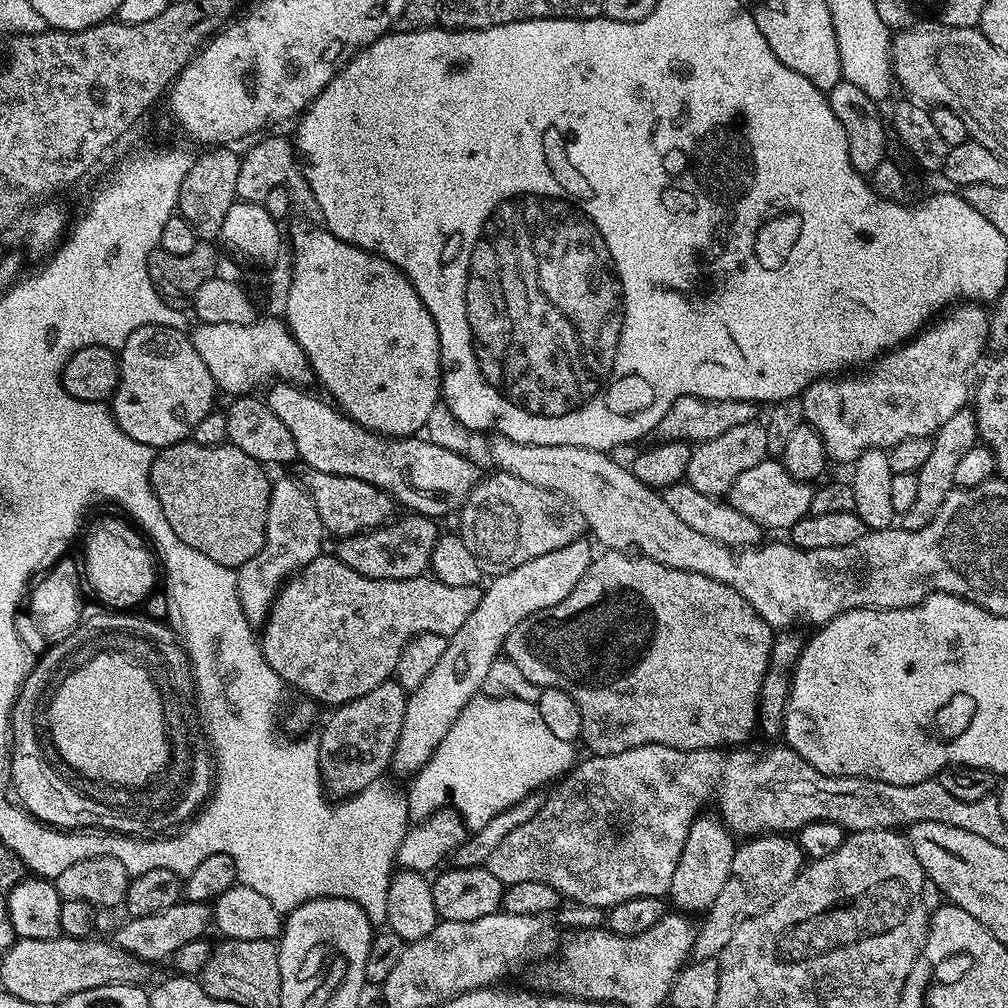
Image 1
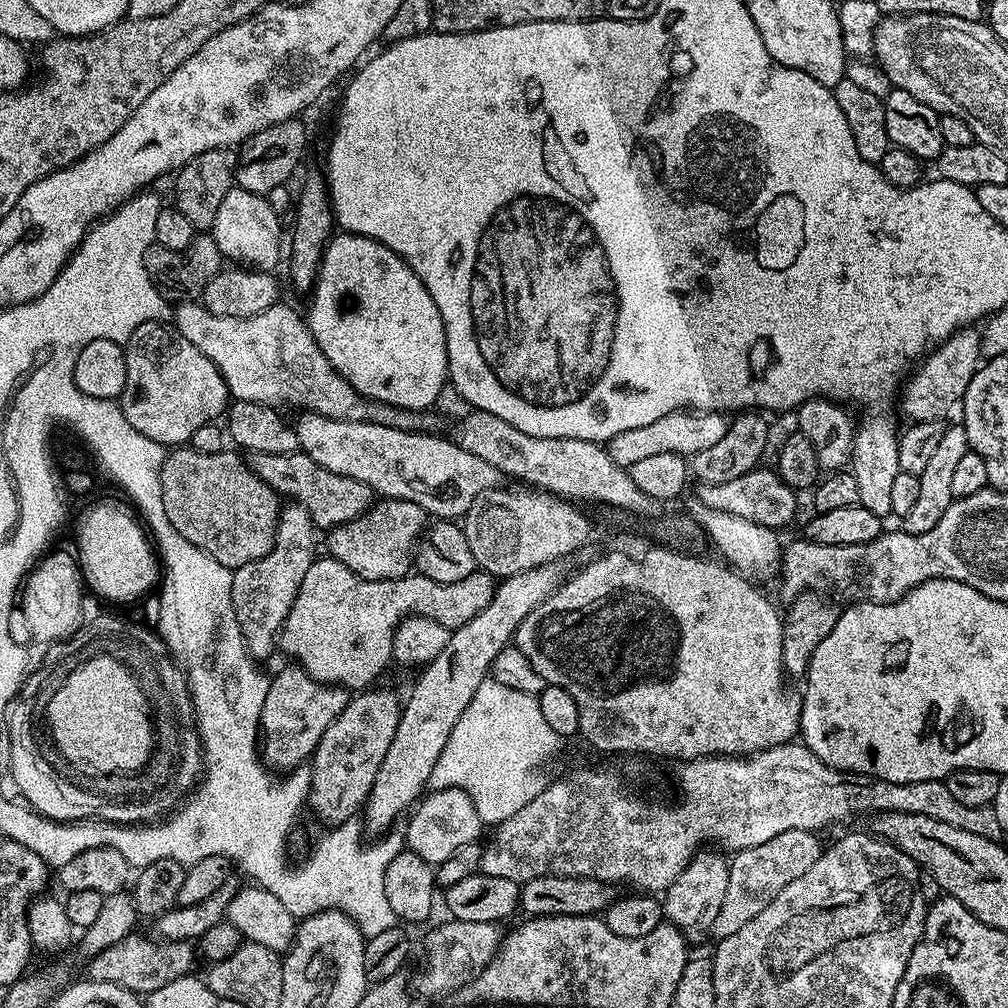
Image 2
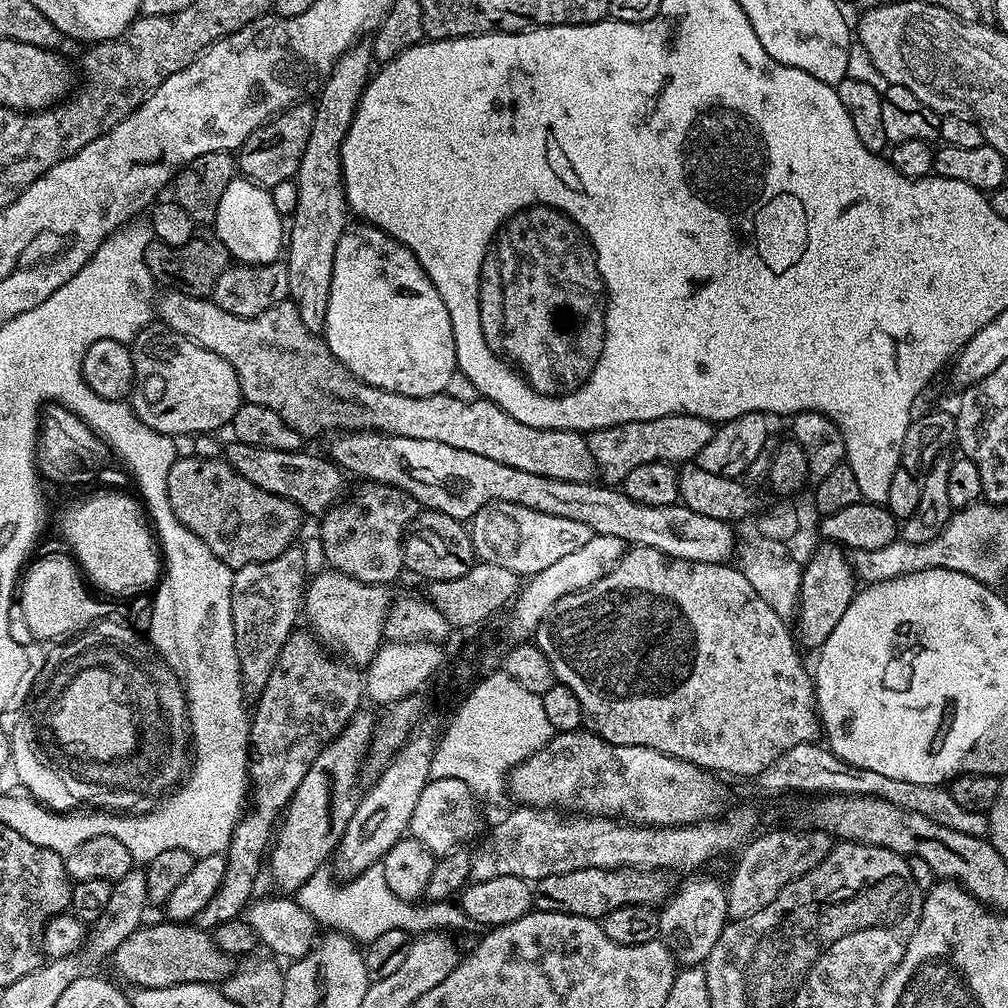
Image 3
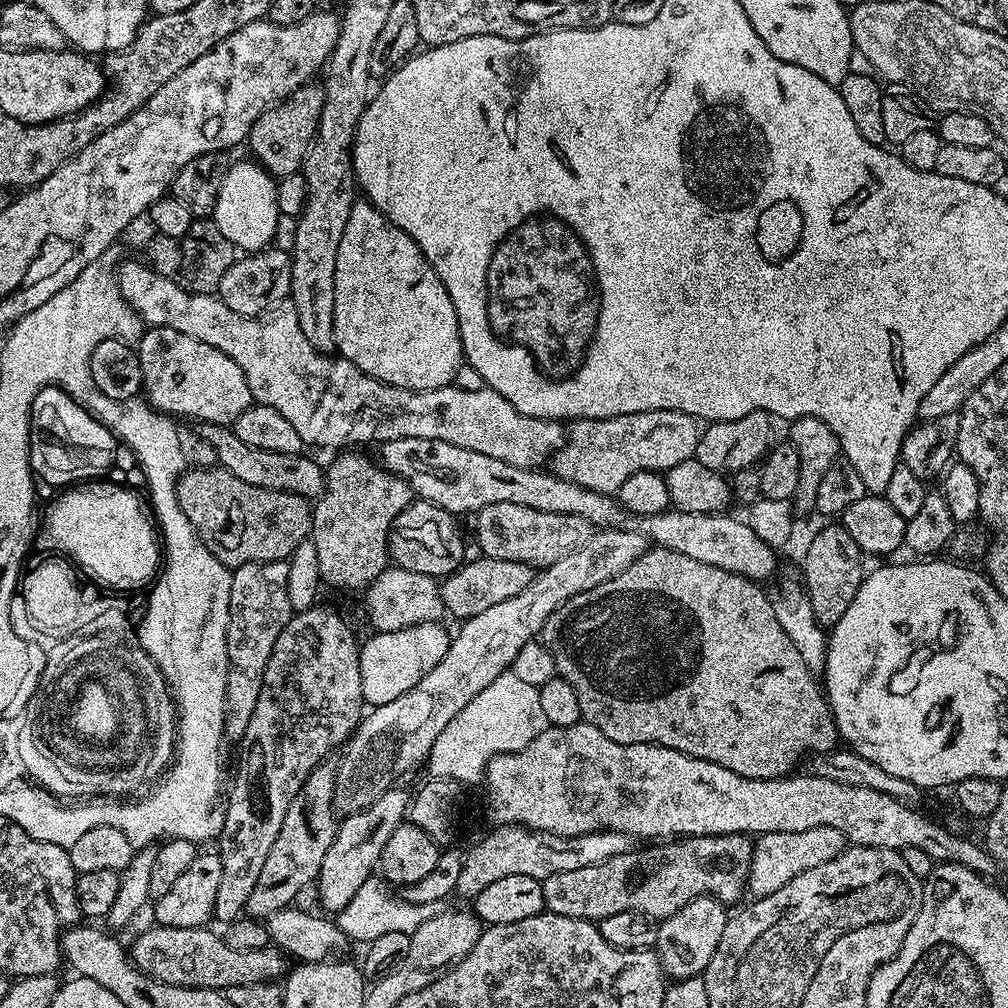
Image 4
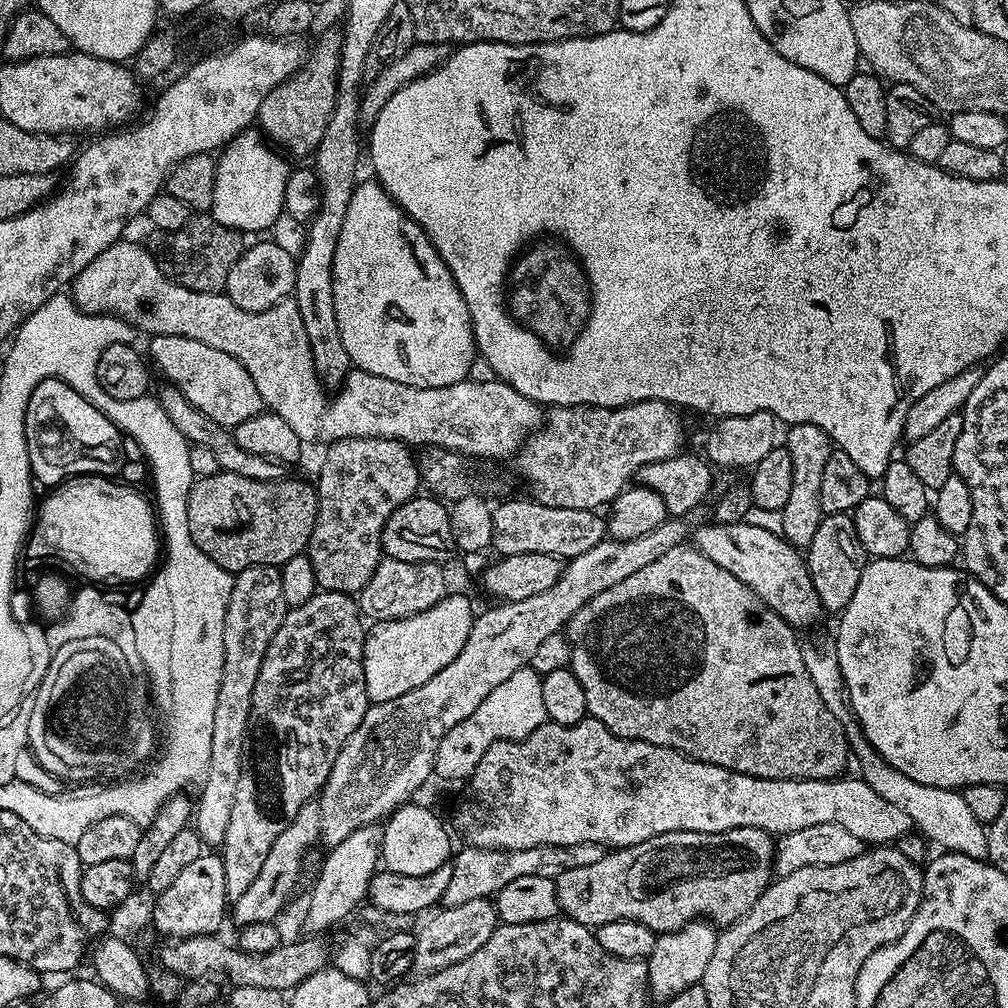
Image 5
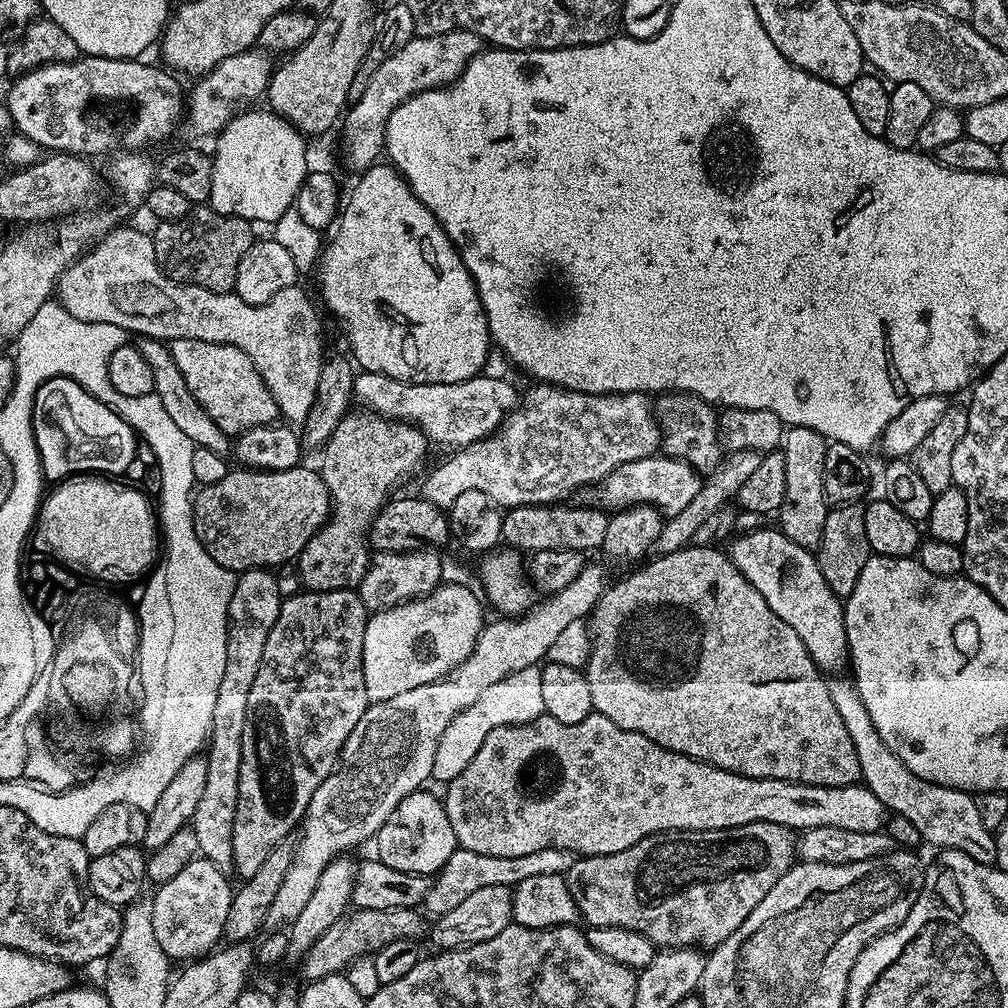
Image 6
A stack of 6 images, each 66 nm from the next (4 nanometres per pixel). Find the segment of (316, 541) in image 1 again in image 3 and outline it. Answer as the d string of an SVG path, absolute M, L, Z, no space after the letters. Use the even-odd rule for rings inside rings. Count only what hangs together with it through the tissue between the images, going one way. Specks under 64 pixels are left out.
M299 546L286 549L282 554L278 554L278 558L270 558L261 564L247 564L233 571L230 614L234 622L234 642L238 650L238 666L242 674L245 697L259 697L260 691L266 686L270 670L274 670L274 662L278 662L278 654L286 638L297 627L296 619L301 619L305 587L304 552Z

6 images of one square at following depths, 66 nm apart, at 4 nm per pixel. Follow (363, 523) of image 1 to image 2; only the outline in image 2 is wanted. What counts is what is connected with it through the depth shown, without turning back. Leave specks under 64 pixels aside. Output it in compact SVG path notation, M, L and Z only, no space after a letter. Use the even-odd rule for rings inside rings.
M249 452L246 459L250 470L266 482L281 497L298 503L312 516L312 523L320 530L331 530L339 524L358 518L371 508L374 503L374 493L366 482L358 482L358 478L346 478L346 474L334 474L334 470L326 470L314 462L304 452L294 454L262 454Z

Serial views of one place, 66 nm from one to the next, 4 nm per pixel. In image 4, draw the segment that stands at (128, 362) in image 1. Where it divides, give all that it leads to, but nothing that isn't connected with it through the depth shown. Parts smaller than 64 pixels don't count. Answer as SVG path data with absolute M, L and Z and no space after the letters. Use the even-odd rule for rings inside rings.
M149 327L139 337L138 351L144 383L143 399L165 416L186 416L191 422L230 426L238 414L254 402L238 362L226 358L222 350L214 350L214 346L198 342L198 338L190 338L190 334Z

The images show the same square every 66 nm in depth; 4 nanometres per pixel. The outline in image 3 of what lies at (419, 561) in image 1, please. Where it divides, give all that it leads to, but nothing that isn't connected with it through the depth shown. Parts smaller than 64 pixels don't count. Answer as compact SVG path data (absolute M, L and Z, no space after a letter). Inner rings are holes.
M364 482L359 485L356 497L353 500L345 499L337 503L324 513L320 524L320 548L324 551L324 560L333 572L341 572L358 582L367 584L391 585L391 580L396 580L404 567L404 533L412 524L413 518L420 515L422 505L410 494L398 490L389 484L374 484Z

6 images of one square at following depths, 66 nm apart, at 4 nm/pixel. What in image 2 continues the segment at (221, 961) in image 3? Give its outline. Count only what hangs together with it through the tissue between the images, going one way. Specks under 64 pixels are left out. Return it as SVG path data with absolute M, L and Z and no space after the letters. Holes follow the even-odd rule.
M133 934L122 938L122 942L114 942L114 946L106 946L102 954L91 957L87 961L87 979L98 982L110 982L114 986L122 986L137 994L147 994L154 990L162 990L166 982L174 982L183 976L191 976L197 971L198 952L186 940L147 940L141 934Z

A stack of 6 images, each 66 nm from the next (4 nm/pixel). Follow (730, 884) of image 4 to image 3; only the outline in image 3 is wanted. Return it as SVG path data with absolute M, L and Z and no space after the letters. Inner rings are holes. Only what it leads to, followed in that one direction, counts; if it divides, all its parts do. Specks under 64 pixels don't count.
M583 868L566 874L550 874L550 878L535 881L532 906L538 912L574 914L603 921L604 916L610 914L610 910L618 910L618 906L663 905L674 891L668 876L667 871L646 868Z

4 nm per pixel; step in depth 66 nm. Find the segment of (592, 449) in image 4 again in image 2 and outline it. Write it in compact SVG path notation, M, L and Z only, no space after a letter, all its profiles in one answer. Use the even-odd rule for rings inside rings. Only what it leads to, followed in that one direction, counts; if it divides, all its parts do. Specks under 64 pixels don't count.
M681 410L665 414L663 418L657 418L650 422L650 426L638 426L638 430L626 430L626 434L618 434L614 439L607 441L606 447L610 458L618 467L627 470L634 466L634 462L639 462L642 458L647 458L654 454L678 454L685 458L697 456L702 450L707 450L709 446L714 446L719 442L728 429L730 420L722 412L702 412L699 410Z

